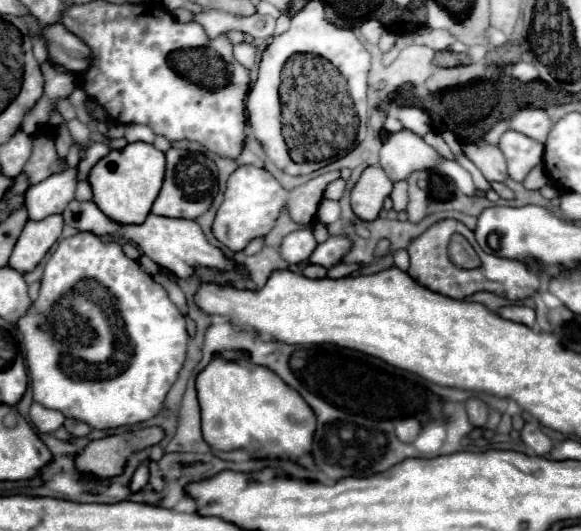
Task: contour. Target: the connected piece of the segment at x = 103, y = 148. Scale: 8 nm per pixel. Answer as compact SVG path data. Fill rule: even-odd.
M93 143L91 147L87 147L85 151L85 157L79 161L79 167L77 167L77 181L85 181L91 167L109 153L109 145L107 143Z

